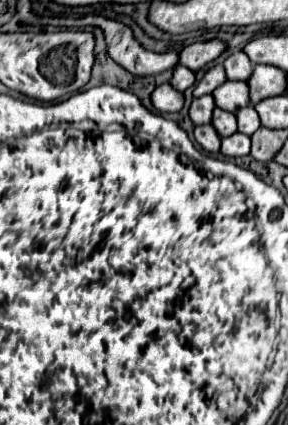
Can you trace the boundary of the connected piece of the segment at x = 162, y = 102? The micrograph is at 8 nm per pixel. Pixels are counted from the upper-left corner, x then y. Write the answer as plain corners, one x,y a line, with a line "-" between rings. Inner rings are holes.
163,83
153,91
151,101
155,109
161,113
175,113
175,111
181,111
183,107
183,93
171,87
171,83

